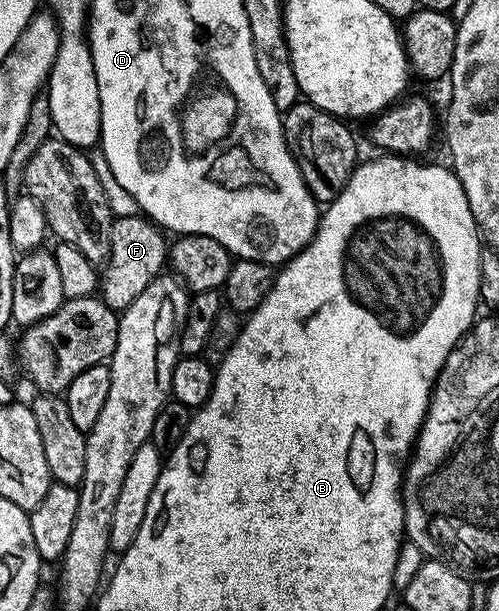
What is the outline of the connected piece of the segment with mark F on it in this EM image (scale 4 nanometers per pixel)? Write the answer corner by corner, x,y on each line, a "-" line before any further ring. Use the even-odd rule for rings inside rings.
146,216
115,217
112,220
111,253
105,262
107,270
104,268
101,273
101,298
109,308
116,311
128,309
133,299
137,299
137,295
141,295
141,291
145,291
145,287
149,287
149,283
153,283
153,279
164,272
169,261
169,245
166,240
163,242
163,237
165,238
164,230

